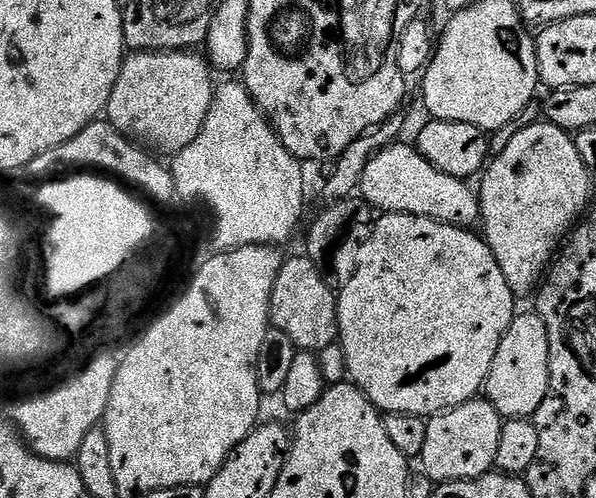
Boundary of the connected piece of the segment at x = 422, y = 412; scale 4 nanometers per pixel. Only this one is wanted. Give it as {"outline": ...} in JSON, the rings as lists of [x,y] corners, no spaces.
{"outline":[[[381,214],[378,219],[369,239],[362,244],[361,251],[357,254],[357,267],[354,268],[353,275],[337,294],[337,337],[347,356],[348,381],[360,388],[373,406],[385,414],[410,414],[428,420],[435,414],[442,414],[443,411],[461,406],[464,402],[473,401],[484,391],[491,364],[495,360],[495,352],[499,352],[499,340],[503,340],[515,317],[515,299],[499,269],[499,260],[495,260],[491,248],[480,233],[410,214]]]}

